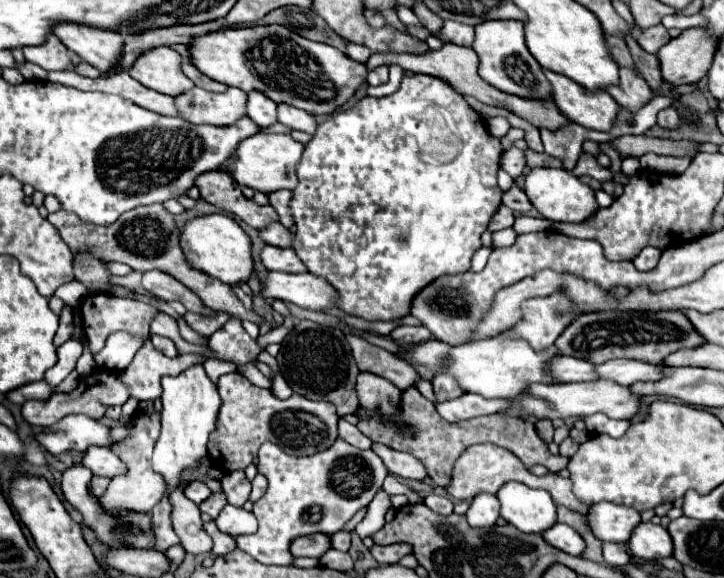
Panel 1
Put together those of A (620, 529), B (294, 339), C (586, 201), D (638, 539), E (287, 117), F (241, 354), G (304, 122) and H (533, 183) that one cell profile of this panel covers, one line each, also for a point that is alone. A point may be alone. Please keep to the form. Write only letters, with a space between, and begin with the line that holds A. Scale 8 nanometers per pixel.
A
B
C H
D
E G
F

